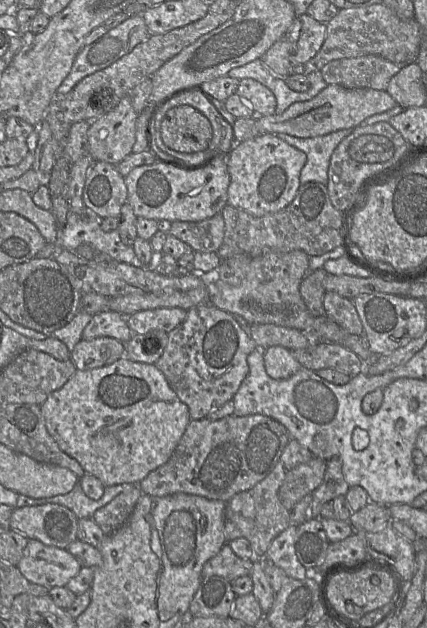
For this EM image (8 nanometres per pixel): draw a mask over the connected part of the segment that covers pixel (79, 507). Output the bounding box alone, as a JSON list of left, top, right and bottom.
[17,481,135,519]

